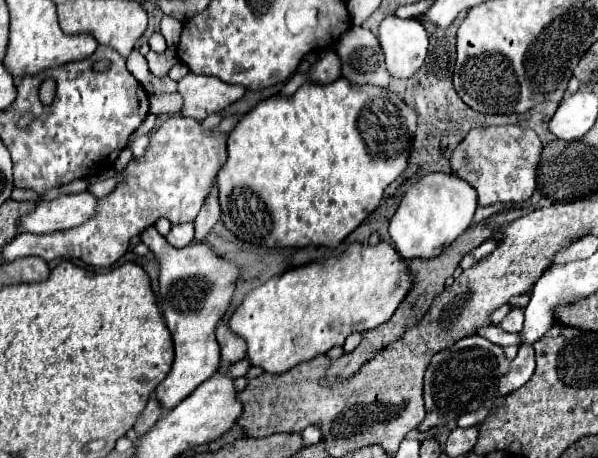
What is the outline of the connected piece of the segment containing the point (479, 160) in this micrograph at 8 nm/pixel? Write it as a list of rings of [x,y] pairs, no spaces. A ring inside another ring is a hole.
[[[520,125],[476,127],[452,153],[452,173],[470,183],[478,193],[480,205],[494,203],[522,203],[528,201],[536,189],[536,169],[542,153],[542,141],[534,129]]]

